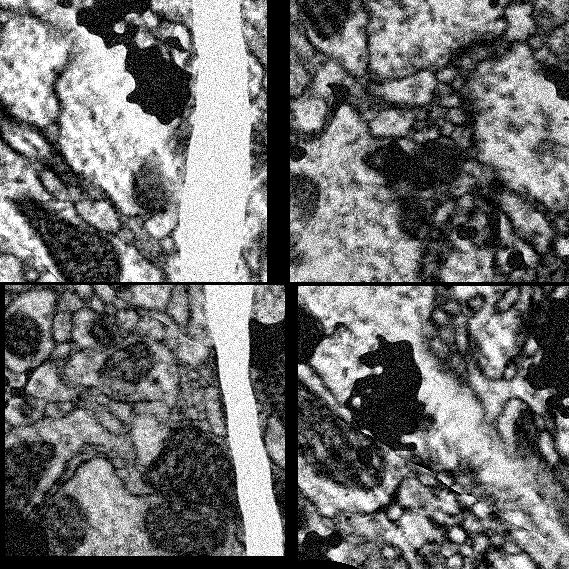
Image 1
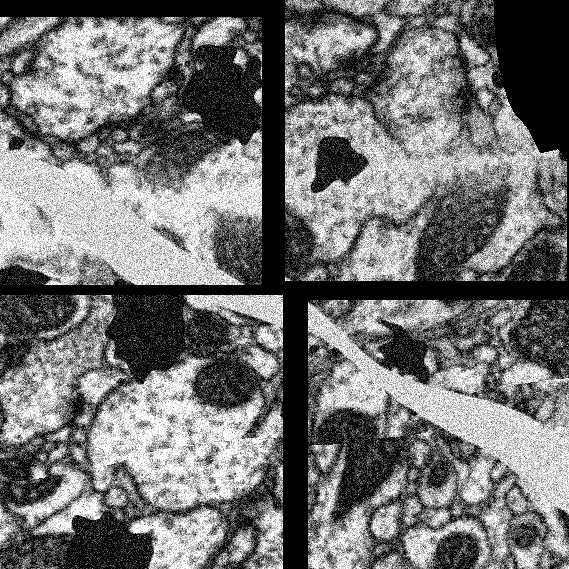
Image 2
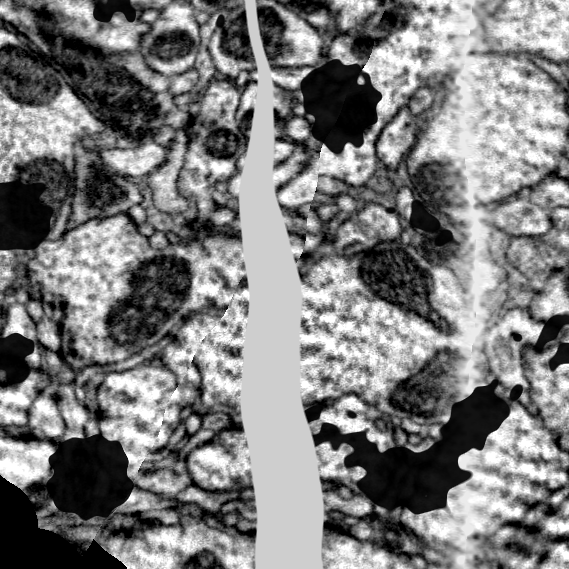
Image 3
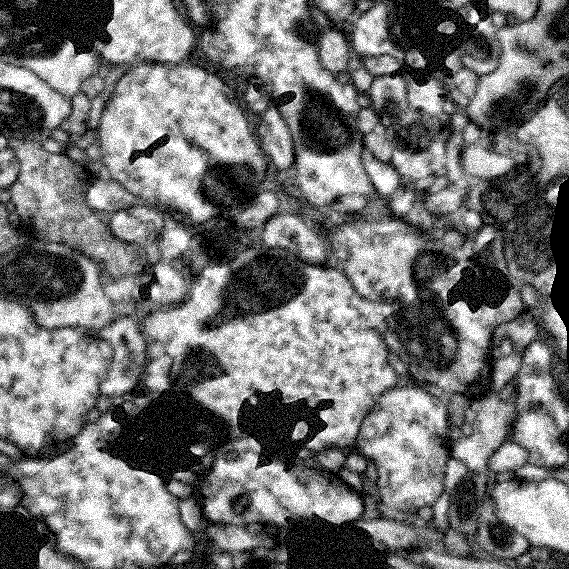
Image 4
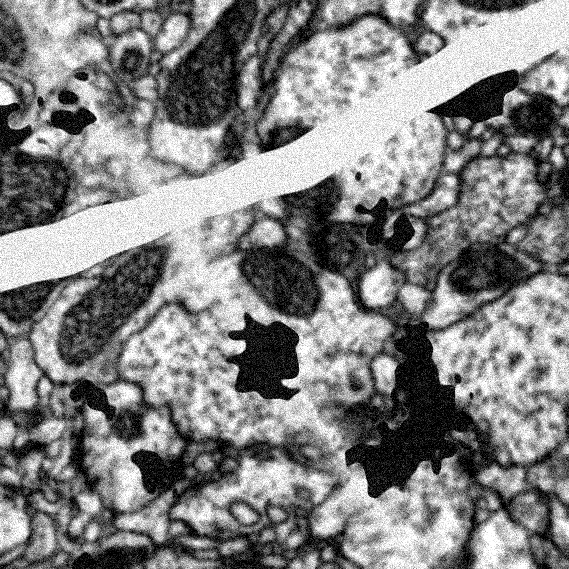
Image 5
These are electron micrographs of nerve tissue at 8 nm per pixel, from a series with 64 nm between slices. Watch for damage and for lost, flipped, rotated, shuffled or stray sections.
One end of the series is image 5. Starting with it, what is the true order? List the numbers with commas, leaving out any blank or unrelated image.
5, 1, 2, 4, 3

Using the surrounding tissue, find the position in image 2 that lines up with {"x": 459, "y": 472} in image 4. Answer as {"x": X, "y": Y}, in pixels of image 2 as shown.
{"x": 479, "y": 57}

